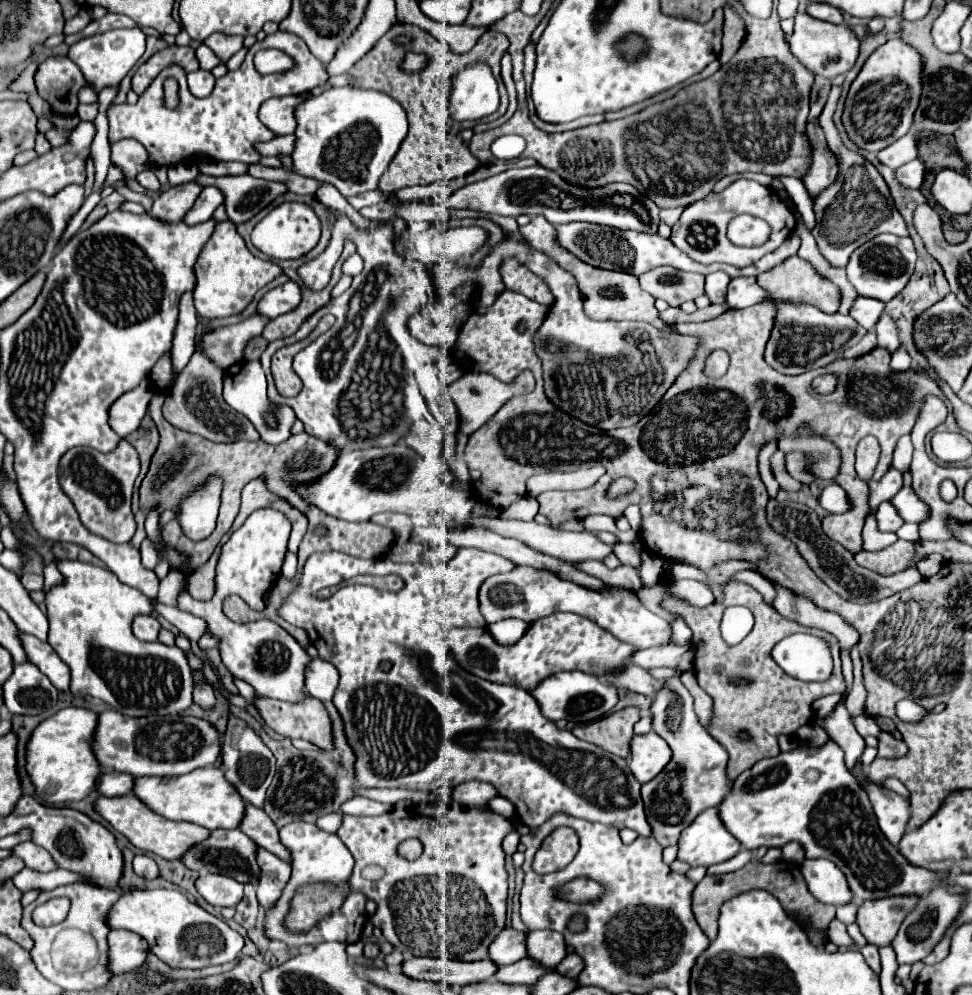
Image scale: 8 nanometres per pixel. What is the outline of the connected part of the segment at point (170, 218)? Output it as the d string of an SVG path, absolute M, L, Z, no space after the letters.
M195 182L169 188L155 198L151 216L157 216L157 220L165 220L165 222L183 222L185 214L193 208L199 194L201 194L201 186Z

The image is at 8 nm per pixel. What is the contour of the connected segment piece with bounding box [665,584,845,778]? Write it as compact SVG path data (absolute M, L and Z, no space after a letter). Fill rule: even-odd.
M727 584L723 588L723 592L725 592L725 600L713 602L707 608L695 608L695 606L689 606L687 602L681 602L675 598L667 598L665 608L683 616L683 620L693 630L695 676L697 676L699 686L715 700L715 718L709 728L709 734L717 742L721 742L725 746L725 750L729 752L727 774L731 778L737 778L743 770L751 768L755 762L777 756L779 754L777 736L779 734L793 736L803 724L813 722L811 702L815 698L821 698L821 696L827 696L833 692L843 694L845 680L841 674L841 658L839 658L837 642L827 632L819 632L819 630L807 632L807 628L799 626L797 622L785 620L775 608L771 608L769 604L763 602L763 598L757 590L753 590L747 584ZM727 606L747 606L755 616L755 626L752 631L746 640L742 640L735 646L727 644L721 638L721 630L719 630L723 610ZM795 632L807 632L807 634L819 636L829 644L831 656L833 656L833 672L825 682L803 682L803 680L791 678L777 666L777 662L774 662L771 656L773 647L779 640L791 636ZM731 676L745 676L745 678L751 678L753 682L749 686L731 686L729 684ZM739 732L749 732L751 740L739 740L737 738Z

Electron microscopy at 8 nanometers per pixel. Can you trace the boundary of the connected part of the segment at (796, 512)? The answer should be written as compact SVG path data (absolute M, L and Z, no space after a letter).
M769 500L767 504L767 520L771 524L771 528L775 528L777 532L785 534L801 552L801 556L809 562L809 566L813 568L813 572L817 572L817 576L833 590L837 592L841 598L849 600L849 602L857 602L857 604L869 604L887 596L893 596L905 588L911 588L913 584L921 582L923 576L919 574L919 570L913 566L909 570L905 570L903 574L893 574L893 576L879 576L871 570L865 570L861 566L855 564L853 554L849 550L845 550L839 542L831 540L823 528L821 528L821 520L817 518L817 514L807 508L807 506L799 506L797 502L777 502L777 500Z

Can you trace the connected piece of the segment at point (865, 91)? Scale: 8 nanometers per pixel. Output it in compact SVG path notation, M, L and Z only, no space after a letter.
M899 38L885 42L869 56L863 70L851 84L851 90L845 102L845 112L843 112L845 130L859 148L879 152L909 132L913 124L913 112L917 110L917 100L921 98L921 64L923 64L921 54Z

